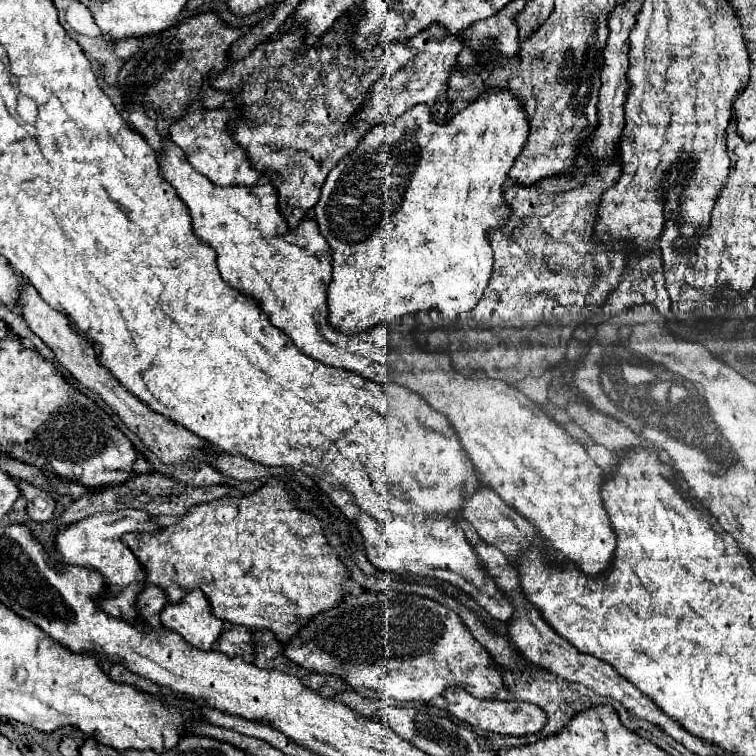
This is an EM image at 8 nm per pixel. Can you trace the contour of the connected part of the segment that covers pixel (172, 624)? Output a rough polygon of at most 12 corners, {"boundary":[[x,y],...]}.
{"boundary":[[198,589],[160,619],[188,645],[210,651],[224,627]]}

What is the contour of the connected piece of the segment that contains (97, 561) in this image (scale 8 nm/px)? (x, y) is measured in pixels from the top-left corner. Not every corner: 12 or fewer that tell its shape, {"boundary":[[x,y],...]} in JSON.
{"boundary":[[140,509],[96,513],[56,537],[60,561],[102,573],[100,607],[136,617],[144,567],[120,539],[160,531]]}

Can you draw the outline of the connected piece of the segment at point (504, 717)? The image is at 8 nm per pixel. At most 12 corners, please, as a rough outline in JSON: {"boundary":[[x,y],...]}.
{"boundary":[[446,689],[448,711],[484,731],[538,733],[548,715],[534,703],[476,699]]}

